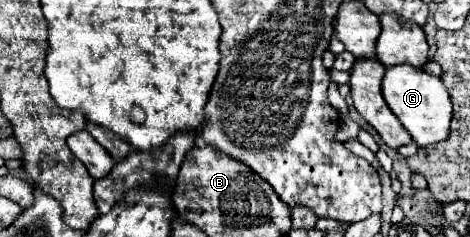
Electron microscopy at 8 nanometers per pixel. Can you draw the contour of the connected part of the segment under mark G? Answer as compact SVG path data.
M396 64L392 68L386 68L386 74L382 78L382 96L418 146L436 144L448 138L452 102L440 78L410 64Z

